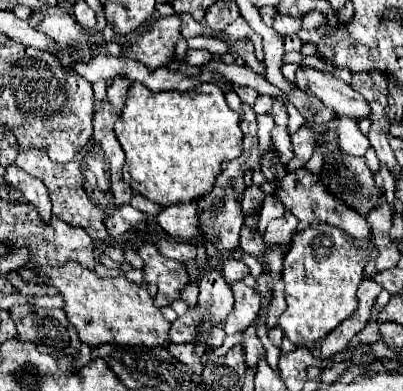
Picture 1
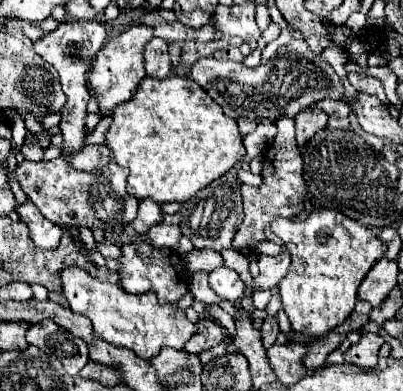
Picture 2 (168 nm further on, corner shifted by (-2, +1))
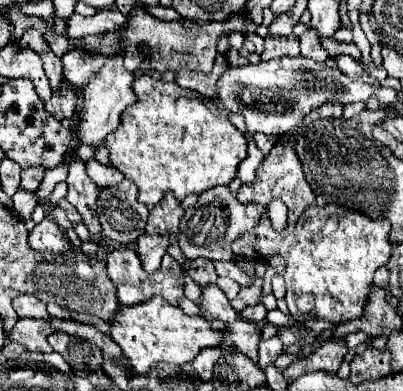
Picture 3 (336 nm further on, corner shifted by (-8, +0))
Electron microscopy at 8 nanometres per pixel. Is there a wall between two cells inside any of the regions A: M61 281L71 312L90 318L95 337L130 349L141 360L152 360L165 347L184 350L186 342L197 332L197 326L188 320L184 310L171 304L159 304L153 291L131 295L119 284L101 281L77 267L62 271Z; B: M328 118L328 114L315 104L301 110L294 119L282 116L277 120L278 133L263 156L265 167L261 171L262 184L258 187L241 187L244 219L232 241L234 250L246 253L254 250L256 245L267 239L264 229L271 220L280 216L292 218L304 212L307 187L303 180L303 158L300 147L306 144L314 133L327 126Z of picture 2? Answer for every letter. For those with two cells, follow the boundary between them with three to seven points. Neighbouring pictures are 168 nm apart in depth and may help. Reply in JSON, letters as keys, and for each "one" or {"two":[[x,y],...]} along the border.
{"A":"one","B":{"two":[[293,119],[296,144],[299,148]]}}

